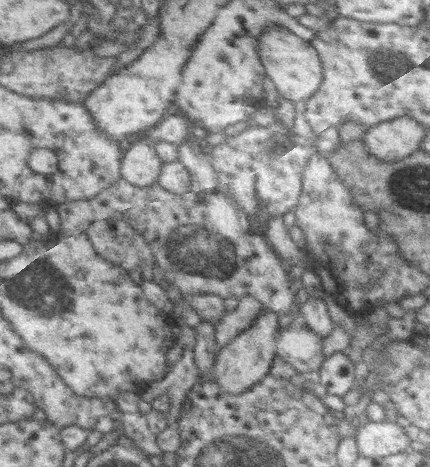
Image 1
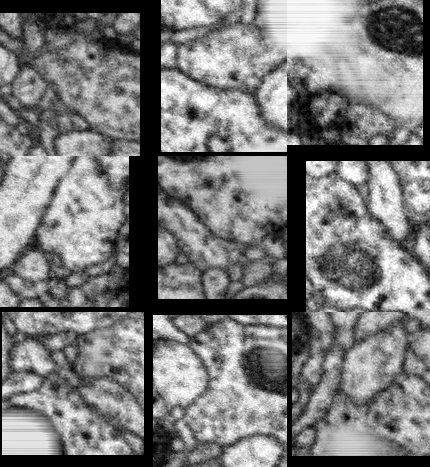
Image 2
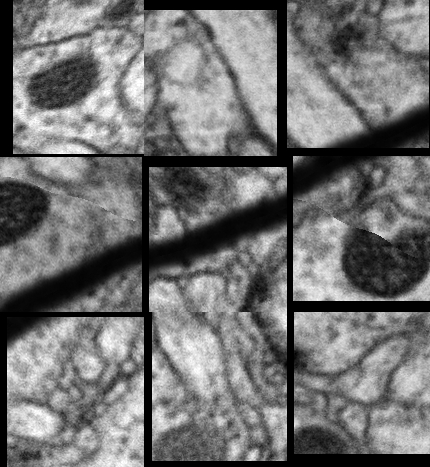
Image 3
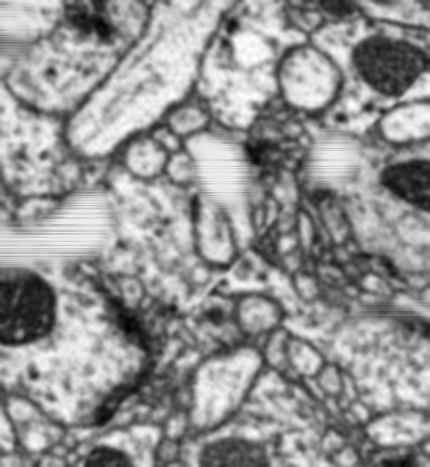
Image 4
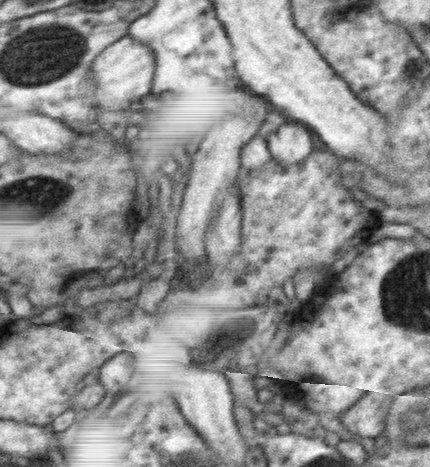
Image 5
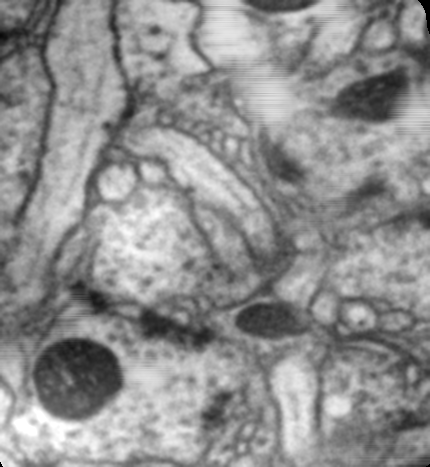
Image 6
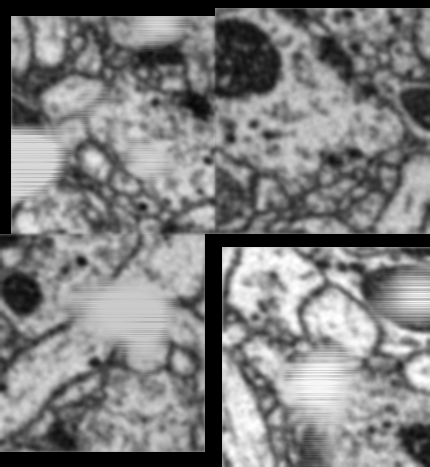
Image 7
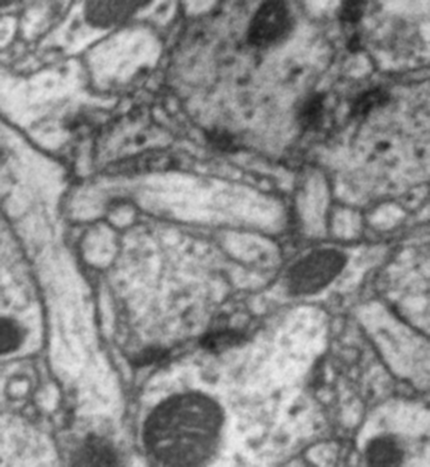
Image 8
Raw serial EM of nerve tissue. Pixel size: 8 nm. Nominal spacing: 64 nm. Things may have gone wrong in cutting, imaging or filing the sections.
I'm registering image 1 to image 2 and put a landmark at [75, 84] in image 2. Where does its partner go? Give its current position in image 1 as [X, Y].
[382, 373]

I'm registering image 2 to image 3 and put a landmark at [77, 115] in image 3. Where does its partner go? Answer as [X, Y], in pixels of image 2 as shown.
[256, 405]

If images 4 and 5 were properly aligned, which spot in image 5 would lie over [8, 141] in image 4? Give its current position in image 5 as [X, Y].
[427, 130]

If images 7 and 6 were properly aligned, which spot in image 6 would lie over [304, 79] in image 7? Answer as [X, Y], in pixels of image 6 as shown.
[143, 358]

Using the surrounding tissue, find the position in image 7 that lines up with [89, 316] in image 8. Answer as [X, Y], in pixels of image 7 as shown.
[78, 370]

